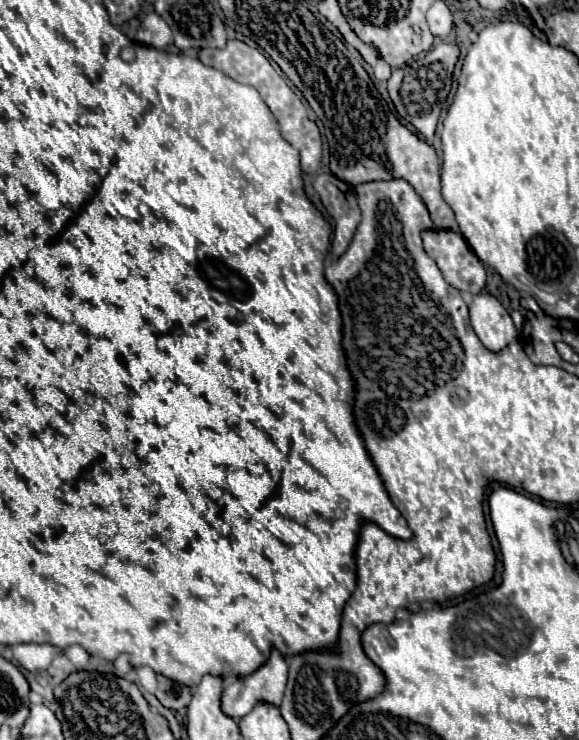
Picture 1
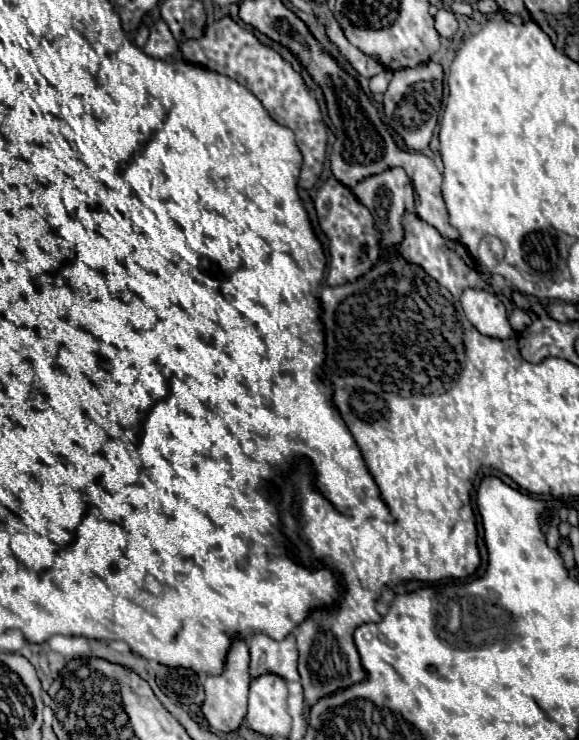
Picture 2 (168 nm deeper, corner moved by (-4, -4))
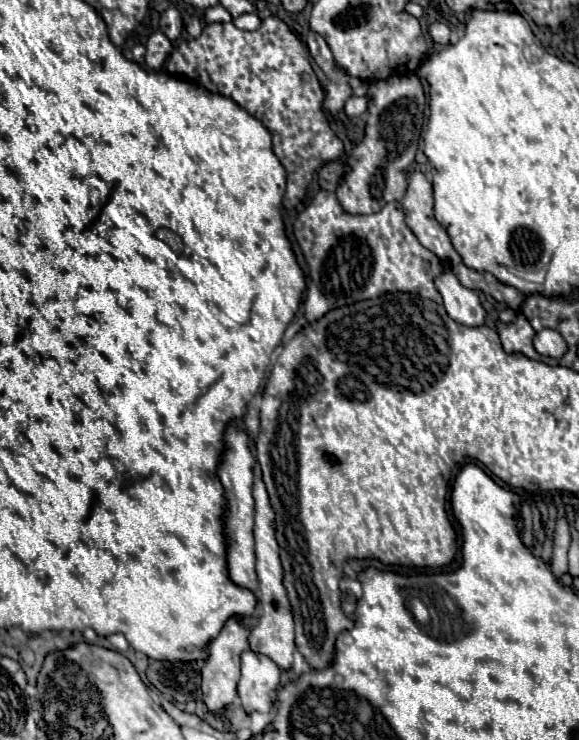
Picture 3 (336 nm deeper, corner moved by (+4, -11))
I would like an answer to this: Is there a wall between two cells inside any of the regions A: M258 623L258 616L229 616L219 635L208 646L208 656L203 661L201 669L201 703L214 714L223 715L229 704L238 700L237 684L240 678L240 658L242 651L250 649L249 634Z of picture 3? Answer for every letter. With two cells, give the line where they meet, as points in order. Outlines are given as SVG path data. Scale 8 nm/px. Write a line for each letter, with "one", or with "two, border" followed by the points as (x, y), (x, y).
A: one

